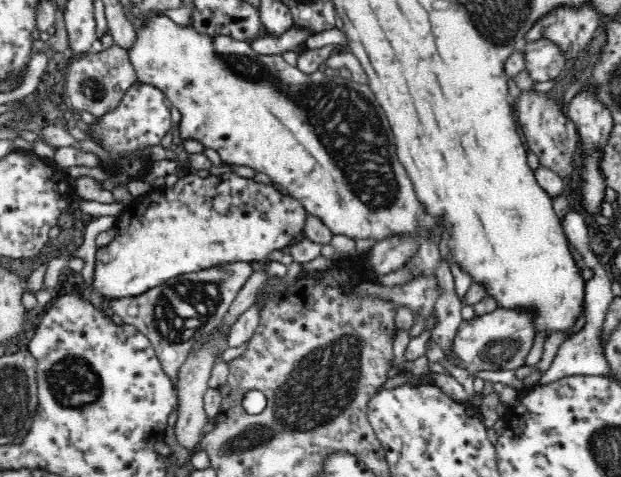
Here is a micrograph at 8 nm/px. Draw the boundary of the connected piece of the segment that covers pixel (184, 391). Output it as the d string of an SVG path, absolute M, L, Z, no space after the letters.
M212 338L202 345L197 352L190 354L186 361L181 365L178 373L177 398L178 398L178 418L175 423L174 435L178 445L188 451L193 451L199 441L203 438L202 427L206 425L206 413L204 412L204 403L202 398L206 389L208 389L208 380L214 367L215 360L226 349L226 338Z

